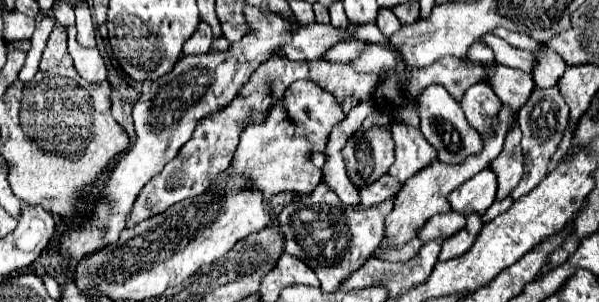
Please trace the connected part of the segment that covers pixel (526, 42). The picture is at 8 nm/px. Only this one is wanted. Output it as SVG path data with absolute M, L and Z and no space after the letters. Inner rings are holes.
M497 27L497 29L495 29L495 35L501 37L501 39L505 39L505 41L507 41L509 45L513 45L513 47L519 47L519 49L529 49L529 51L533 51L535 47L539 47L539 43L533 41L531 37L525 37L525 35L507 31L507 29L503 29L503 27Z

